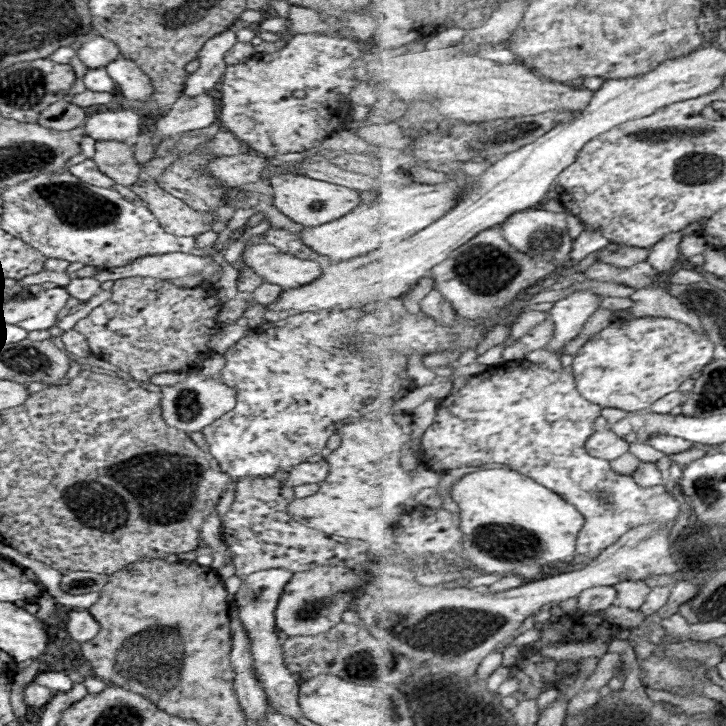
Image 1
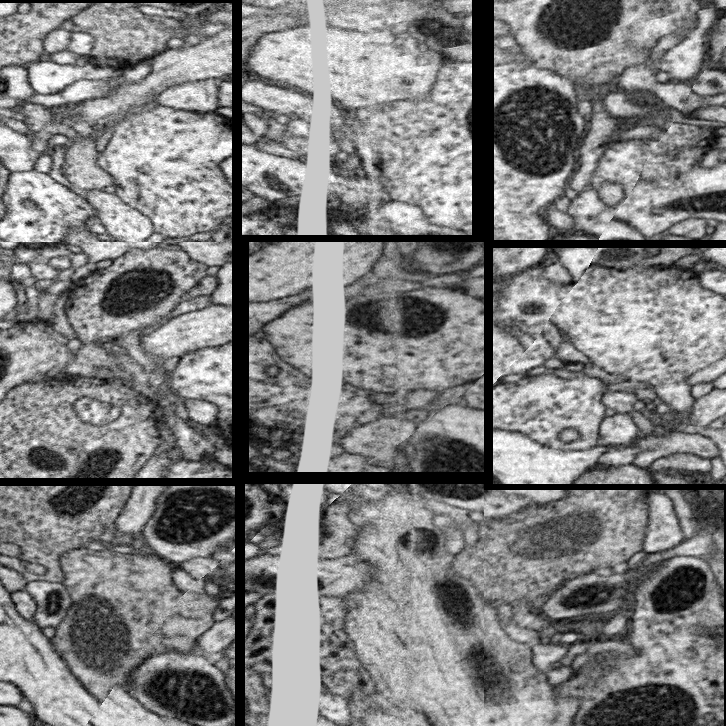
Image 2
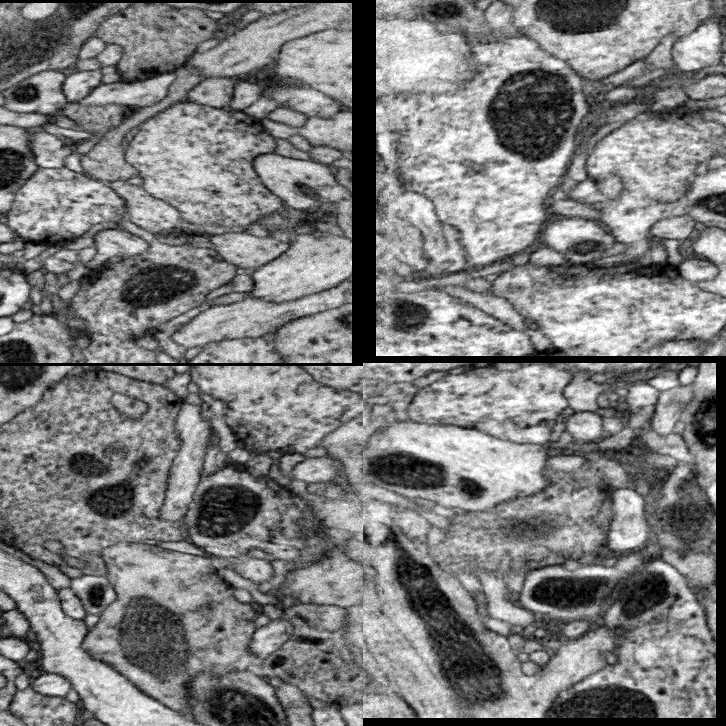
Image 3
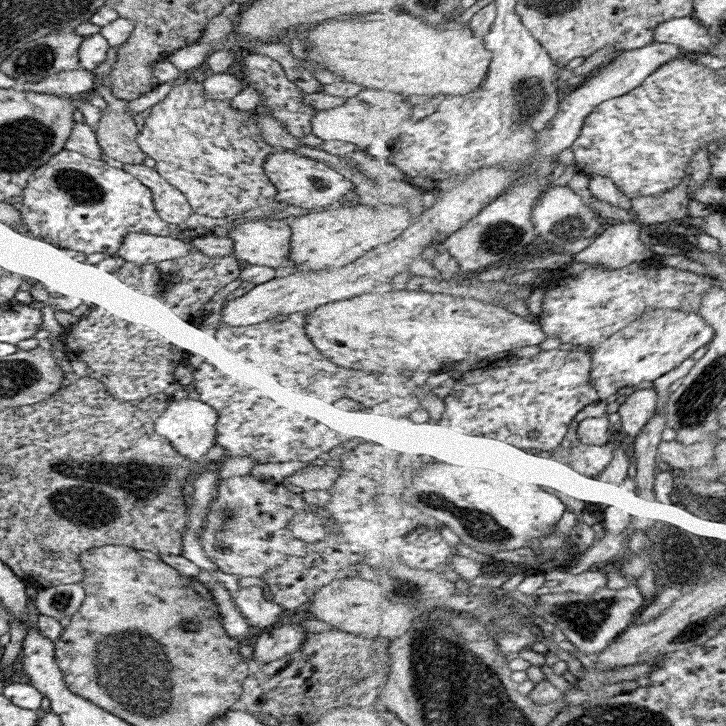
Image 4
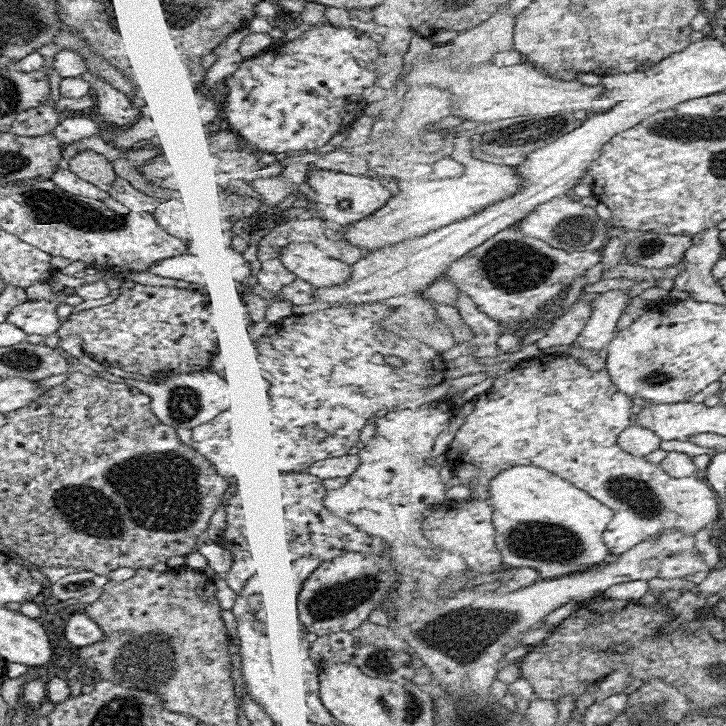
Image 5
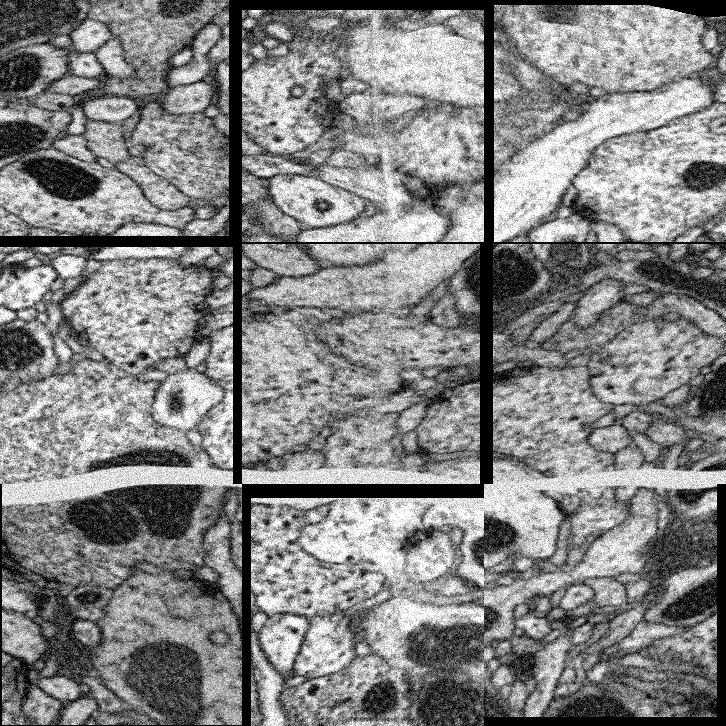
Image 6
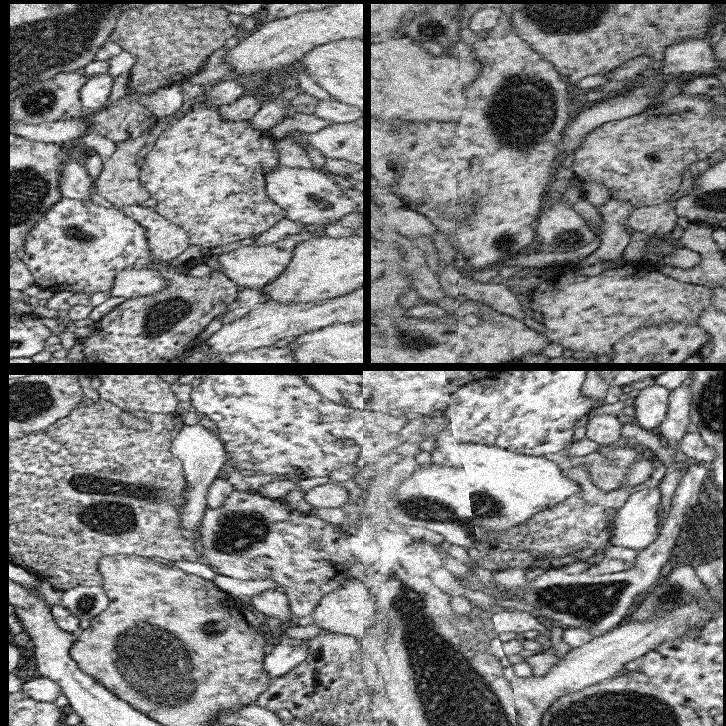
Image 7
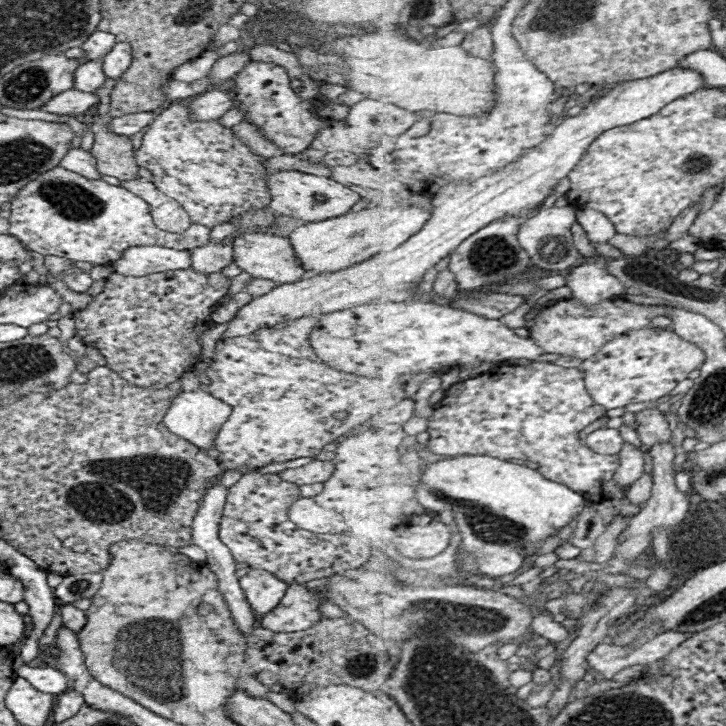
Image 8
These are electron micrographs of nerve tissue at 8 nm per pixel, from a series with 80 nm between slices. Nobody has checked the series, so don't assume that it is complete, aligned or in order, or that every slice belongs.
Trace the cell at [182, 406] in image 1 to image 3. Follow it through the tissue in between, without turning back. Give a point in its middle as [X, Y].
[195, 434]

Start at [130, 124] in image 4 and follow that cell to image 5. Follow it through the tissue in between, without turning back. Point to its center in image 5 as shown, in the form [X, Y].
[94, 168]

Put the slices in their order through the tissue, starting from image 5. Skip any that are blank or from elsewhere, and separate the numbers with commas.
5, 1, 6, 8, 4, 7, 3, 2

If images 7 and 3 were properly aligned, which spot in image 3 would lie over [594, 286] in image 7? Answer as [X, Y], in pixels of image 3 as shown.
[602, 294]

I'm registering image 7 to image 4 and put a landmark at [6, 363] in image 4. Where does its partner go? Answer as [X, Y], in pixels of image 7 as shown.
[22, 385]

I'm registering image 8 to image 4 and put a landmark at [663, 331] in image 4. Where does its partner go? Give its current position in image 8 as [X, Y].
[651, 354]

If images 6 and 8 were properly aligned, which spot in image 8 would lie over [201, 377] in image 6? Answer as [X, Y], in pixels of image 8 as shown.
[211, 390]

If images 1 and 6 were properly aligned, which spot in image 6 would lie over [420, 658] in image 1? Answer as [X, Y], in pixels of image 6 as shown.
[434, 681]

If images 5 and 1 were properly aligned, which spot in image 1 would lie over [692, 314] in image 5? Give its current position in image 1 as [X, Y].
[650, 323]

